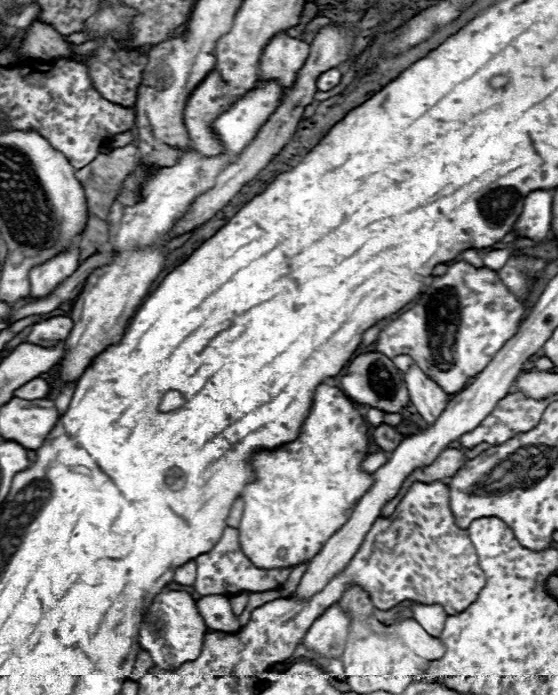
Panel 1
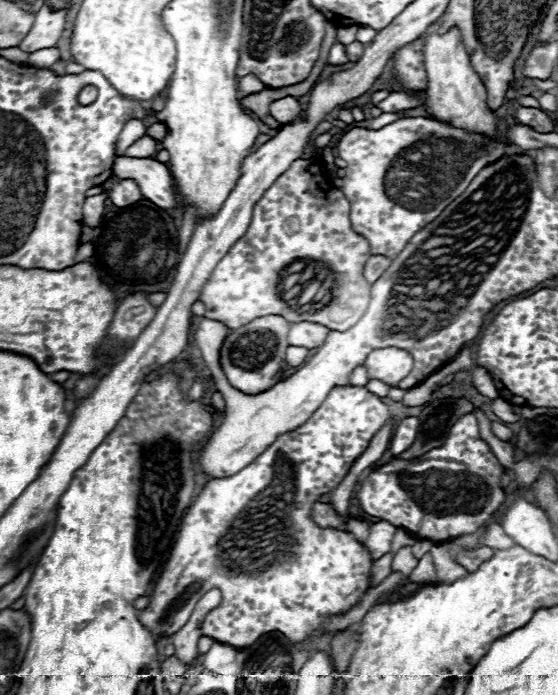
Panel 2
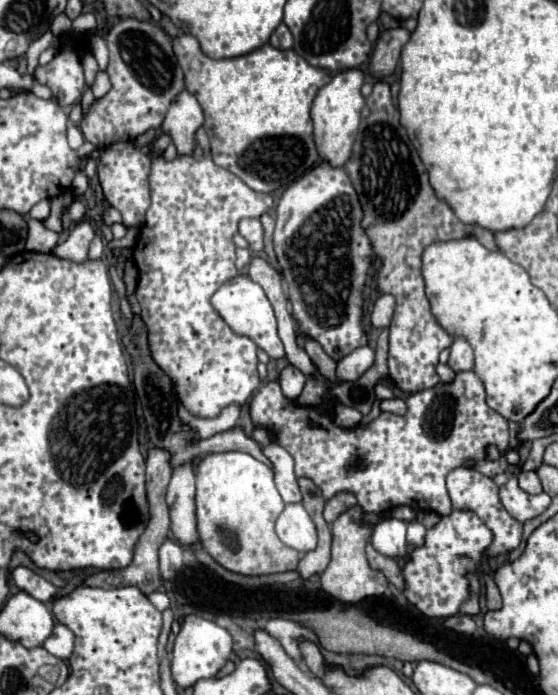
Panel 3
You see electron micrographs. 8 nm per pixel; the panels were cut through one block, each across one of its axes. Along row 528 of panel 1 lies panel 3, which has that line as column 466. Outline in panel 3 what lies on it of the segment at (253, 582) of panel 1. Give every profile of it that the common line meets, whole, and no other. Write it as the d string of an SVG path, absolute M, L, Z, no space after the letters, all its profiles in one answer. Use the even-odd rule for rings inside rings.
M384 80L374 84L366 104L370 108L370 116L360 124L352 156L346 162L346 172L364 210L362 226L374 246L376 256L382 260L382 268L378 272L378 290L396 298L396 310L390 322L390 380L404 392L420 392L440 382L436 374L438 354L452 344L452 336L436 322L424 292L424 248L434 242L462 240L466 236L478 238L490 250L494 250L496 244L490 230L460 222L452 208L434 194L428 182L428 172L420 162L406 130L398 122L400 114L392 104L390 86Z

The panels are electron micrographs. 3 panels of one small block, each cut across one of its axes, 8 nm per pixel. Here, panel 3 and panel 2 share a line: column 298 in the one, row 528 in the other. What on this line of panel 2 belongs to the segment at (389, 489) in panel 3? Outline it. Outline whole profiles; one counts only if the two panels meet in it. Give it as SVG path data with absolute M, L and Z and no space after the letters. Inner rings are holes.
M472 414L460 416L456 424L448 432L448 440L440 448L428 450L424 456L418 460L406 462L400 458L390 460L376 472L372 472L364 482L358 492L360 506L366 514L382 518L394 526L402 526L408 532L416 534L418 538L430 538L434 542L444 542L450 538L458 538L460 534L470 534L476 528L480 528L484 522L488 522L498 508L506 502L506 492L500 484L504 468L498 462L498 458L492 454L490 446L480 440L478 434L478 422L474 420Z

